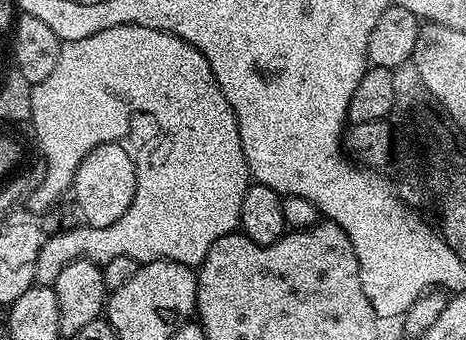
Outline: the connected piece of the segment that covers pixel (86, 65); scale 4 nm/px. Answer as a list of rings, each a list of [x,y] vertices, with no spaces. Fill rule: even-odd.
[[[117,26],[116,28],[104,28],[104,32],[96,32],[92,36],[84,36],[80,40],[63,42],[60,48],[60,61],[56,64],[56,69],[48,80],[44,80],[39,86],[33,87],[31,92],[31,114],[34,134],[38,137],[38,146],[42,149],[42,154],[46,157],[46,175],[42,178],[42,183],[33,187],[32,194],[42,206],[50,206],[62,193],[67,193],[68,176],[73,176],[80,168],[82,158],[88,156],[90,150],[97,146],[106,147],[109,142],[119,142],[128,139],[128,142],[146,142],[146,146],[154,146],[154,150],[129,150],[131,158],[138,158],[138,198],[132,198],[132,204],[120,220],[106,228],[90,227],[79,224],[75,230],[66,230],[63,234],[54,234],[45,239],[40,248],[40,256],[36,260],[35,283],[40,286],[53,286],[56,276],[69,264],[71,258],[88,258],[91,262],[104,264],[108,260],[116,260],[116,256],[128,256],[138,263],[155,262],[156,260],[172,260],[191,268],[202,265],[204,256],[208,256],[208,248],[220,240],[220,236],[228,236],[239,229],[240,204],[244,204],[244,192],[250,185],[250,169],[244,160],[244,148],[240,144],[240,132],[236,124],[236,116],[224,100],[224,92],[220,92],[220,84],[216,84],[216,76],[212,76],[212,68],[208,68],[208,60],[192,44],[188,44],[184,39],[178,38],[174,34],[169,34],[156,28],[144,28],[143,26]],[[138,114],[150,114],[150,130],[142,130],[138,126],[138,134],[131,134],[134,131],[134,118]],[[66,138],[78,138],[78,153],[70,154],[70,142]]]

